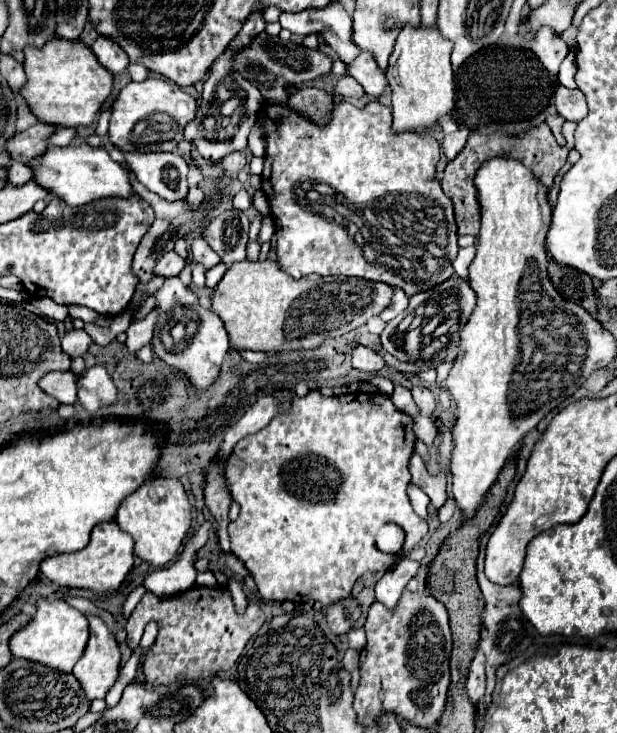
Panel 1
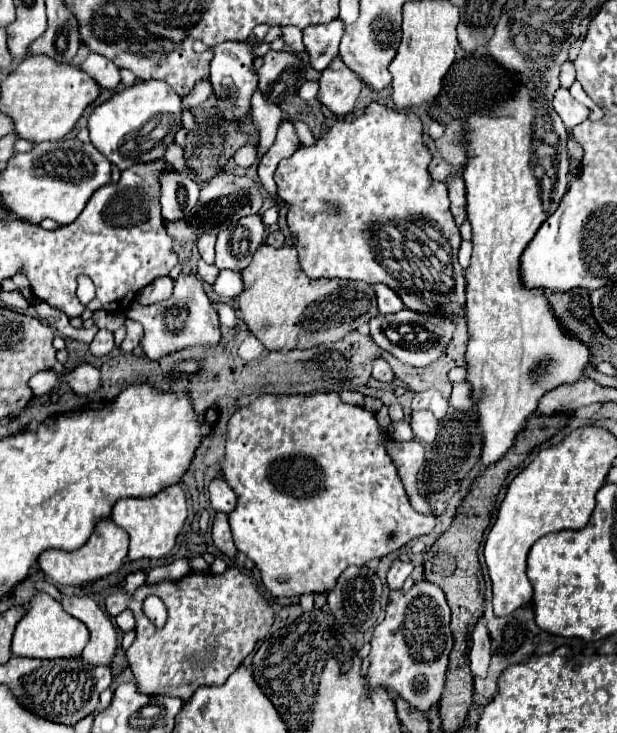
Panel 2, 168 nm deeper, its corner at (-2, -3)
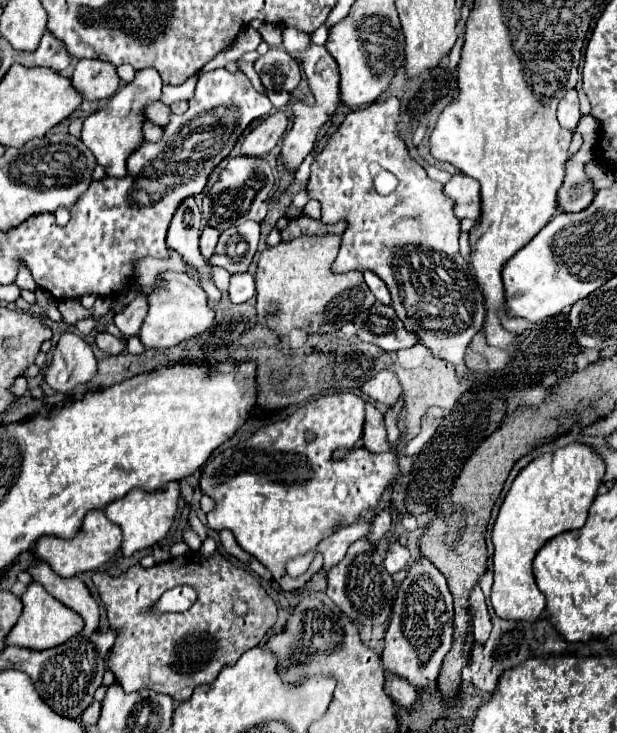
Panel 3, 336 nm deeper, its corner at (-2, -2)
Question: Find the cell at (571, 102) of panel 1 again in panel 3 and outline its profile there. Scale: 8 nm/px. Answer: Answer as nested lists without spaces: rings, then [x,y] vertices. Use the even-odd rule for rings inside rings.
[[[568,90],[566,96],[558,104],[558,122],[566,130],[574,130],[580,118],[580,108],[578,108],[578,94],[576,90]]]

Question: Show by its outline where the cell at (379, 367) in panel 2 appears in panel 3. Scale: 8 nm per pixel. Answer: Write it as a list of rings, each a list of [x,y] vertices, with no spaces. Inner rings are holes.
[[[380,370],[372,380],[368,380],[364,386],[362,386],[362,392],[376,400],[376,402],[382,402],[386,406],[392,406],[402,388],[400,388],[400,382],[398,382],[398,376],[392,372],[392,370]]]

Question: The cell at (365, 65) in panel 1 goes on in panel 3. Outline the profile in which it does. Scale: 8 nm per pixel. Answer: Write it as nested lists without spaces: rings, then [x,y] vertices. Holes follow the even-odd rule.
[[[310,44],[310,48],[304,54],[294,56],[294,58],[300,58],[302,60],[302,66],[304,66],[304,72],[306,72],[306,78],[308,78],[308,86],[310,86],[314,98],[316,98],[316,104],[310,106],[310,108],[299,110],[299,106],[293,103],[293,99],[290,101],[289,105],[293,116],[293,126],[292,130],[288,132],[288,136],[284,138],[284,144],[282,144],[282,158],[284,158],[284,162],[286,162],[288,168],[298,168],[302,164],[302,160],[314,148],[318,132],[336,114],[338,106],[342,104],[342,100],[340,100],[340,70],[338,70],[336,60],[326,50],[326,46]]]

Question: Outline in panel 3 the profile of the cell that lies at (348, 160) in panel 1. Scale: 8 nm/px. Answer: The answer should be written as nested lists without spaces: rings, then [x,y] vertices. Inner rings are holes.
[[[388,98],[386,102],[374,102],[372,106],[364,106],[360,110],[352,110],[340,128],[330,136],[324,150],[312,162],[312,174],[306,184],[308,198],[318,200],[322,204],[322,222],[338,224],[344,220],[348,226],[344,230],[340,250],[336,260],[332,262],[332,270],[336,274],[358,270],[372,270],[378,274],[388,290],[398,318],[406,324],[406,328],[416,330],[420,342],[432,350],[434,356],[452,362],[458,370],[464,366],[464,350],[470,344],[472,336],[480,332],[484,324],[484,300],[474,274],[470,272],[468,262],[458,252],[458,236],[460,236],[460,220],[454,216],[452,202],[444,196],[442,184],[428,178],[426,170],[410,156],[404,138],[400,136],[400,100]],[[370,164],[378,164],[380,168],[390,170],[398,178],[398,188],[390,196],[380,196],[374,192]]]

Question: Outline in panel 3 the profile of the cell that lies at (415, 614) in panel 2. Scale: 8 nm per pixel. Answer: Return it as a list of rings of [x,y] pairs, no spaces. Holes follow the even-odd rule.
[[[420,558],[398,586],[398,596],[384,636],[382,664],[386,672],[394,672],[394,676],[408,680],[414,688],[428,688],[436,682],[442,660],[452,646],[452,616],[452,596],[446,578],[426,558]]]

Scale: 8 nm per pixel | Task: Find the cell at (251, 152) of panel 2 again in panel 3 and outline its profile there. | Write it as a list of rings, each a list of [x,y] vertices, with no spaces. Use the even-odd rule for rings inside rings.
[[[270,114],[264,122],[260,122],[244,140],[240,146],[240,154],[242,156],[264,156],[266,152],[270,152],[280,136],[284,134],[288,126],[288,118],[286,114]]]

